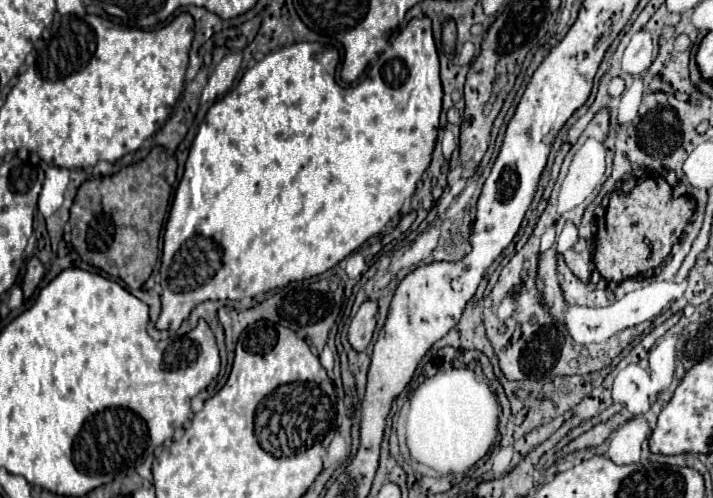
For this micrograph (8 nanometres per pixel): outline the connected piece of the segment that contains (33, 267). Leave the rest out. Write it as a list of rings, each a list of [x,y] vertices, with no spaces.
[[[32,257],[32,259],[28,261],[28,269],[26,269],[26,275],[24,275],[24,281],[22,281],[24,299],[30,299],[30,297],[32,297],[32,293],[36,291],[36,287],[38,287],[38,283],[40,283],[42,275],[44,275],[42,263],[40,263],[36,257]]]

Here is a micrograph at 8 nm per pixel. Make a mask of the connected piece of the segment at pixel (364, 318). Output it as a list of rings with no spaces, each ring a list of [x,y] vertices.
[[[366,299],[358,309],[356,317],[352,319],[348,329],[348,341],[356,351],[366,349],[368,343],[372,341],[376,329],[376,313],[378,313],[378,303],[374,299]]]

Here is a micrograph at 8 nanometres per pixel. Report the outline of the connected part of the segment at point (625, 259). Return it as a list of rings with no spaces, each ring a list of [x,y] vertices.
[[[664,177],[658,181],[628,179],[610,195],[606,209],[606,221],[596,233],[594,265],[606,281],[624,281],[636,277],[648,269],[656,269],[672,251],[674,243],[680,239],[684,227],[694,215],[696,201],[690,197],[674,197],[672,185]]]

